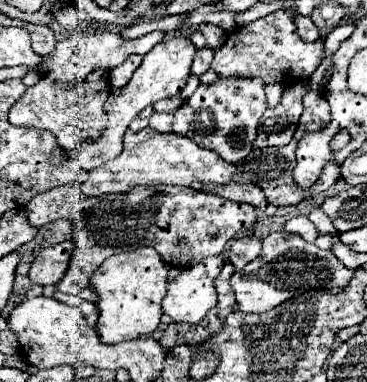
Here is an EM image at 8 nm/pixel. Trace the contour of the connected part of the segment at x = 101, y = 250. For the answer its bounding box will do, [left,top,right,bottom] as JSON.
[27,186,257,302]

